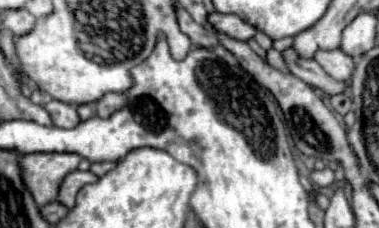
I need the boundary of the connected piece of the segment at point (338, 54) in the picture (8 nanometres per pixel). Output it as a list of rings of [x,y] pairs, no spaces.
[[[330,50],[330,52],[316,52],[316,58],[314,58],[332,78],[340,80],[340,82],[346,82],[350,80],[352,72],[354,72],[354,60],[344,54],[342,50]]]

